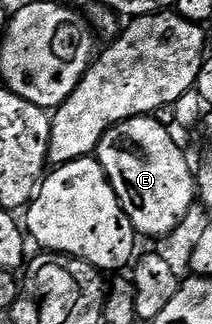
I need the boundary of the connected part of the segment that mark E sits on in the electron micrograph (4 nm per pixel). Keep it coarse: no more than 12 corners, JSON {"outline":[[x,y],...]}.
{"outline":[[150,114],[97,147],[133,229],[165,236],[195,204],[194,169]]}

